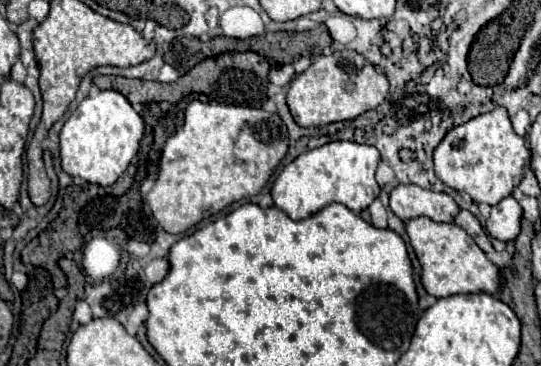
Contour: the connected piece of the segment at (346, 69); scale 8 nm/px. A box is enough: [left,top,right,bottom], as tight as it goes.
[286,49,388,127]

